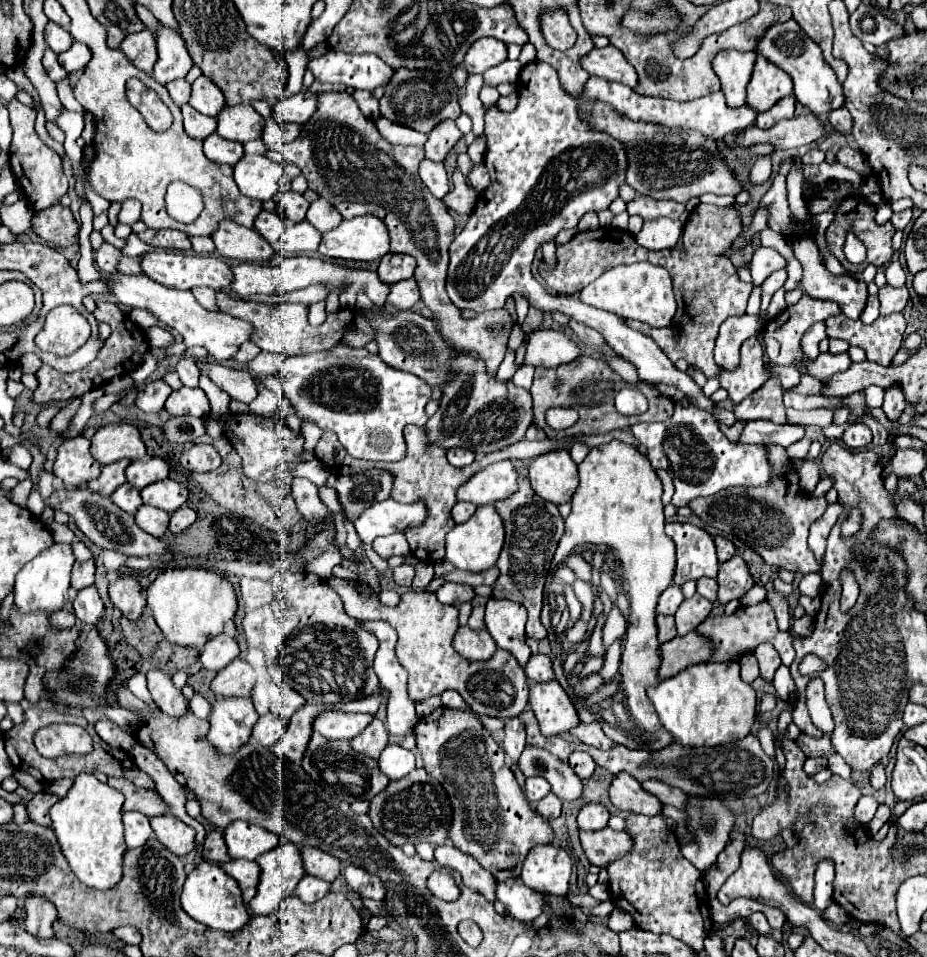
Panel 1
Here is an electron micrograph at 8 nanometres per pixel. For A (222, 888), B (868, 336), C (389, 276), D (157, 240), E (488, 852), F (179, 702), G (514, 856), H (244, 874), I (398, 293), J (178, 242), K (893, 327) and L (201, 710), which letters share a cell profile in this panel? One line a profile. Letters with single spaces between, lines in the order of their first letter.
A
B K
C
D J
E G
F
H
I
L

